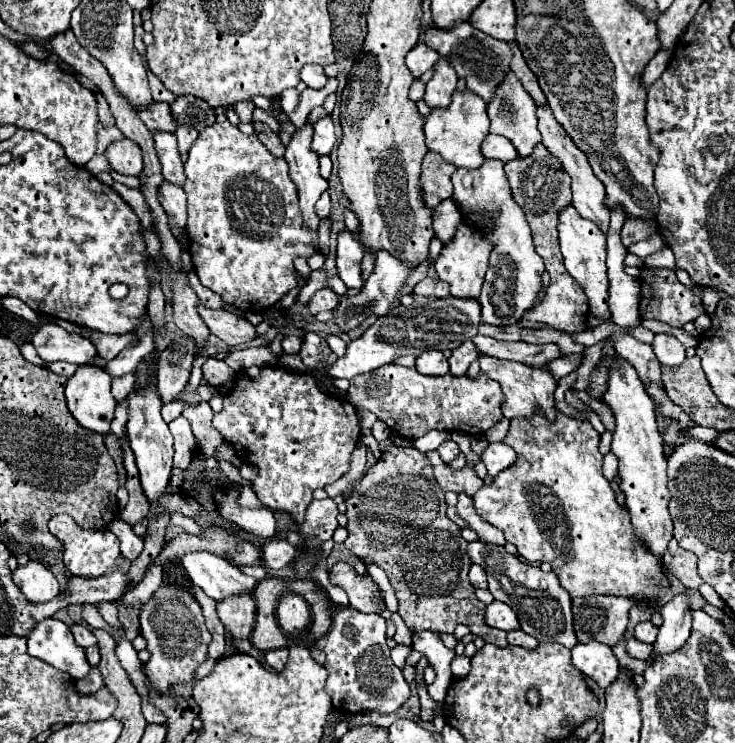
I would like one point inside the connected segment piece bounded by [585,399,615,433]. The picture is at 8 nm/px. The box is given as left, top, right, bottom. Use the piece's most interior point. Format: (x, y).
(603, 411)

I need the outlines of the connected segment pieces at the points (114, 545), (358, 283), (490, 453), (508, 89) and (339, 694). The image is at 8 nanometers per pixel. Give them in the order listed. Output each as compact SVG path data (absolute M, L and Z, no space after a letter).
M64 513L56 515L52 521L48 521L48 529L64 543L64 549L66 549L64 551L64 565L76 577L88 577L88 579L102 577L108 571L108 567L114 567L116 561L122 557L120 541L108 529L104 529L104 531L82 531L74 523L74 519L64 515Z
M342 231L338 235L338 247L336 247L336 269L338 277L346 283L348 289L362 289L362 273L360 273L360 261L362 261L362 247L350 231Z
M490 443L484 453L482 461L492 477L496 477L504 467L510 467L516 461L516 453L506 443Z
M508 73L508 79L504 79L500 91L496 91L496 99L488 105L488 117L490 117L490 133L500 133L512 139L520 157L530 155L532 147L540 141L536 105L532 103L532 97L524 91L522 83L512 73Z
M332 601L332 627L326 635L326 663L328 681L326 691L332 697L332 705L342 715L354 715L360 711L376 711L380 715L396 713L408 699L410 687L390 659L390 647L386 645L386 621L382 615L370 615L354 609L352 605L338 605Z

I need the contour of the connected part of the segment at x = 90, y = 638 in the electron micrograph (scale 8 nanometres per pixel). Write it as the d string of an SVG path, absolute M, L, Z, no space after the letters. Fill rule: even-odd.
M74 625L72 629L72 635L74 635L74 639L76 639L76 645L80 645L80 647L92 647L92 645L96 645L96 637L92 635L92 631L88 629L88 627L82 627L82 625Z

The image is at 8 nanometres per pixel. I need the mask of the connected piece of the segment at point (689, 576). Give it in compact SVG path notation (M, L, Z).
M676 539L670 541L664 555L664 569L676 575L688 589L698 589L702 585L702 577L696 571L696 555L682 549Z

